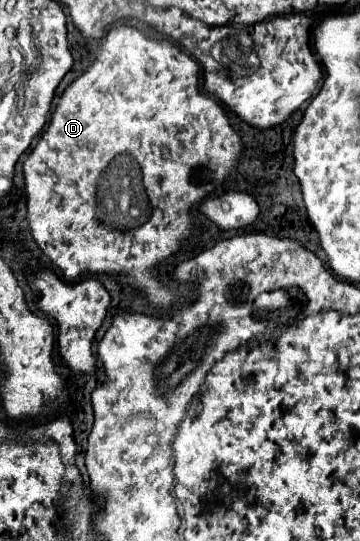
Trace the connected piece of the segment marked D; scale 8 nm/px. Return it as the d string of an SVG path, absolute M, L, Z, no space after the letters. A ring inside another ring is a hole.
M116 26L102 38L96 62L66 88L66 92L62 94L56 110L52 112L52 118L50 118L48 126L42 132L38 144L34 146L34 150L28 154L28 158L24 162L24 180L26 180L26 194L28 194L28 224L30 224L32 236L34 236L36 244L40 246L40 250L50 258L50 262L64 272L64 278L68 282L76 280L82 272L98 272L98 274L108 272L108 274L114 274L114 276L122 274L126 278L126 284L144 292L152 306L168 308L172 302L178 300L180 294L170 290L170 286L166 286L158 280L156 264L180 250L182 240L188 238L190 230L192 230L190 208L196 206L218 184L222 184L228 174L232 174L236 170L240 152L242 152L242 140L232 130L232 126L228 122L228 116L224 114L224 110L220 108L220 104L212 96L208 96L206 92L202 92L198 88L198 64L168 40L150 38L146 32L142 32L134 26ZM132 206L140 208L138 218L136 216L130 218L128 208L132 208ZM122 212L126 212L126 220L122 220L122 222L114 220Z

